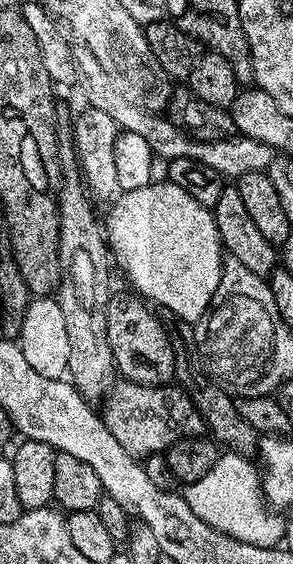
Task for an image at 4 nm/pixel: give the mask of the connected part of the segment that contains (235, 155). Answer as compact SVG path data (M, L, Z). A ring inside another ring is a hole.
M85 50L79 51L76 56L76 76L82 79L82 92L86 95L85 103L96 110L104 110L118 124L119 129L140 134L144 142L154 151L159 161L169 162L176 158L196 158L204 162L204 166L212 166L212 170L219 172L223 178L237 178L249 172L266 172L276 159L274 149L269 148L264 142L256 142L252 138L241 134L235 134L227 140L196 140L187 136L181 128L177 128L173 122L162 114L145 112L136 106L132 106L116 91L116 85L109 80L108 74L104 74L100 62Z

